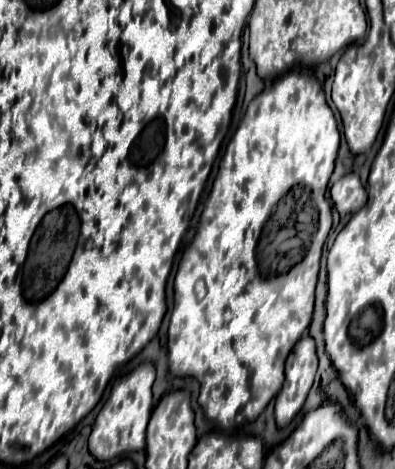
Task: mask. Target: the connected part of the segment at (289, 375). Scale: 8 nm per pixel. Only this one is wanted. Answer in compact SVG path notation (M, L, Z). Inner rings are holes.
M305 333L297 347L289 353L285 361L285 383L275 397L275 419L279 427L285 427L303 407L305 397L313 385L313 377L317 373L317 353L315 341L309 333Z

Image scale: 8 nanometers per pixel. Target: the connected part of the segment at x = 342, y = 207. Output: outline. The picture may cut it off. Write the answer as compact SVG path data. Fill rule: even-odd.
M347 173L331 187L331 199L335 203L335 209L341 217L359 211L367 203L367 191L359 181L357 173Z

